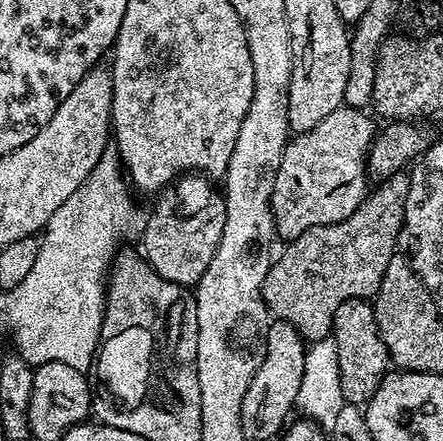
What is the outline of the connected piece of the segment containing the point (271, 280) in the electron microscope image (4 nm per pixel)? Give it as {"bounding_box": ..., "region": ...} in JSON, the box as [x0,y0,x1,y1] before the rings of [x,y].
{"bounding_box":[262,172,410,343],"region":[[[399,172],[385,179],[378,191],[371,193],[360,208],[348,220],[340,220],[336,224],[317,226],[304,236],[293,239],[282,255],[275,257],[268,268],[268,276],[264,276],[262,299],[267,310],[279,322],[292,324],[302,333],[307,343],[322,342],[331,337],[334,329],[334,313],[344,300],[353,298],[373,299],[380,288],[380,280],[384,280],[384,271],[390,261],[396,257],[394,250],[400,246],[400,235],[403,233],[406,197],[410,187],[409,173]]]}

